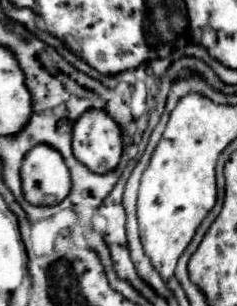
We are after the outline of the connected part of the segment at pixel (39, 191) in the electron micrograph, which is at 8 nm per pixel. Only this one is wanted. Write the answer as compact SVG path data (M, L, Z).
M34 146L20 168L24 198L34 206L60 204L70 194L70 174L62 156L46 146Z

